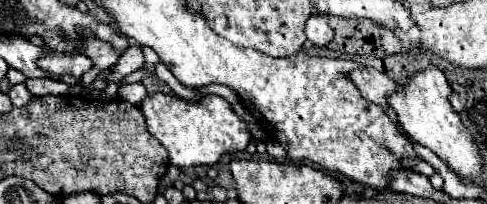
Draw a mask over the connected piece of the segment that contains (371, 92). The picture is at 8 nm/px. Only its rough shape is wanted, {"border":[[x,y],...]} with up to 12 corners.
{"border":[[354,69],[348,79],[362,97],[386,105],[396,83],[376,69]]}

